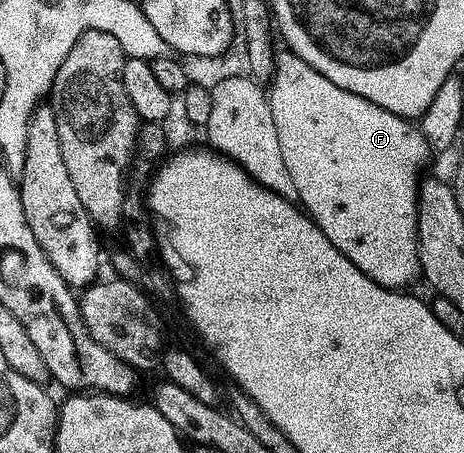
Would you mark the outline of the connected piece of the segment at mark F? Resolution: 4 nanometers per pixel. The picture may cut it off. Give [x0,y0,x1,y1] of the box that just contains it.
[269,51,433,291]

